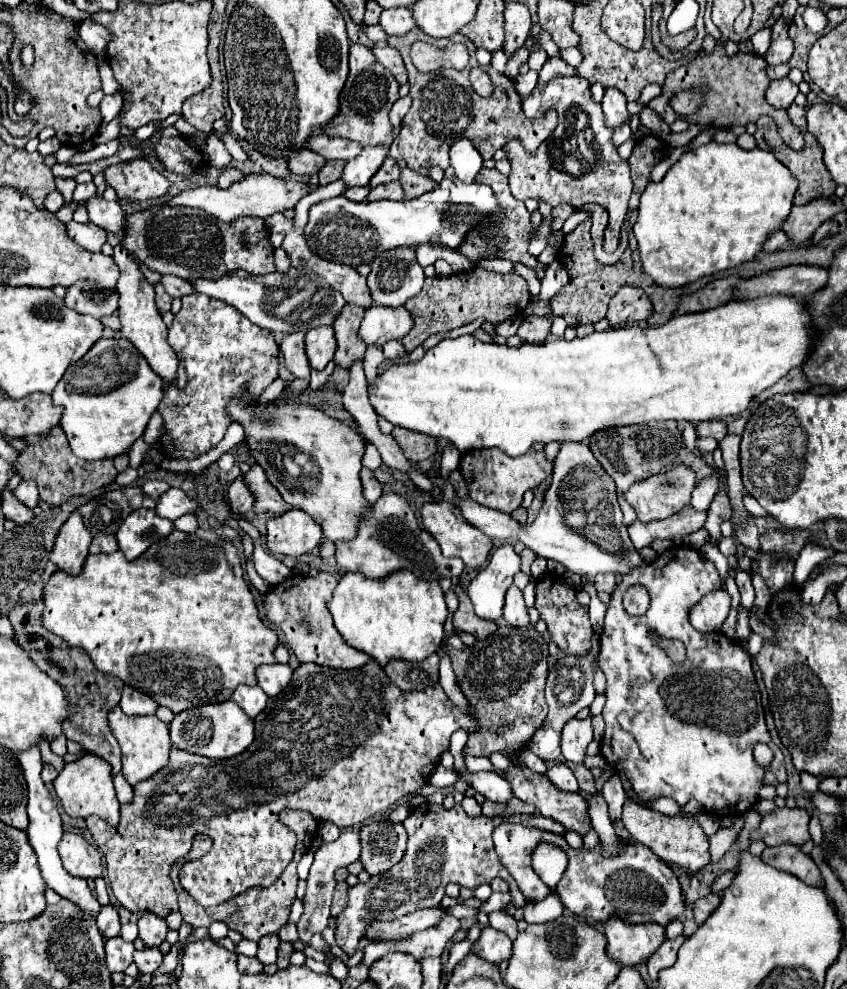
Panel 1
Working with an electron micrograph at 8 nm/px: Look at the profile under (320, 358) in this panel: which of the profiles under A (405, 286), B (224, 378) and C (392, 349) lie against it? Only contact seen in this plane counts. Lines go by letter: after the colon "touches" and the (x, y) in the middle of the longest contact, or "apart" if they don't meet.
A: apart
B: apart
C: apart

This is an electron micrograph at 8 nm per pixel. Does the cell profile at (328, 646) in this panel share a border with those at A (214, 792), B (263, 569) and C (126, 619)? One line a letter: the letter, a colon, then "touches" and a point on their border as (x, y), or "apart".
A: touches (334, 667)
B: touches (282, 581)
C: touches (274, 628)

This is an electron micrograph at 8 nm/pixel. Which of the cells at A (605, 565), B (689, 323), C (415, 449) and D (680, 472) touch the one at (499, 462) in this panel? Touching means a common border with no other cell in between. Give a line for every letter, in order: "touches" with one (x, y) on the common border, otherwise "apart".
A: touches (489, 507)
B: touches (499, 449)
C: apart
D: apart

